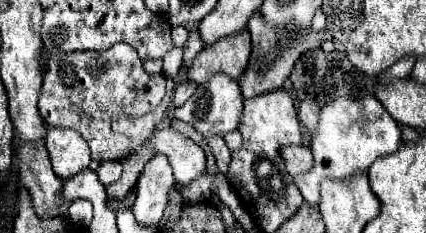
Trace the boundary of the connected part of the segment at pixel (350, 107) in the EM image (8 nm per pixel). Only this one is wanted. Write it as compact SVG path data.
M374 96L362 100L334 100L334 104L326 104L326 108L320 110L320 126L310 144L314 168L302 176L296 176L294 182L304 200L310 206L318 206L320 182L324 178L346 180L358 172L366 172L376 158L396 152L402 144L400 124L392 120L388 110Z

